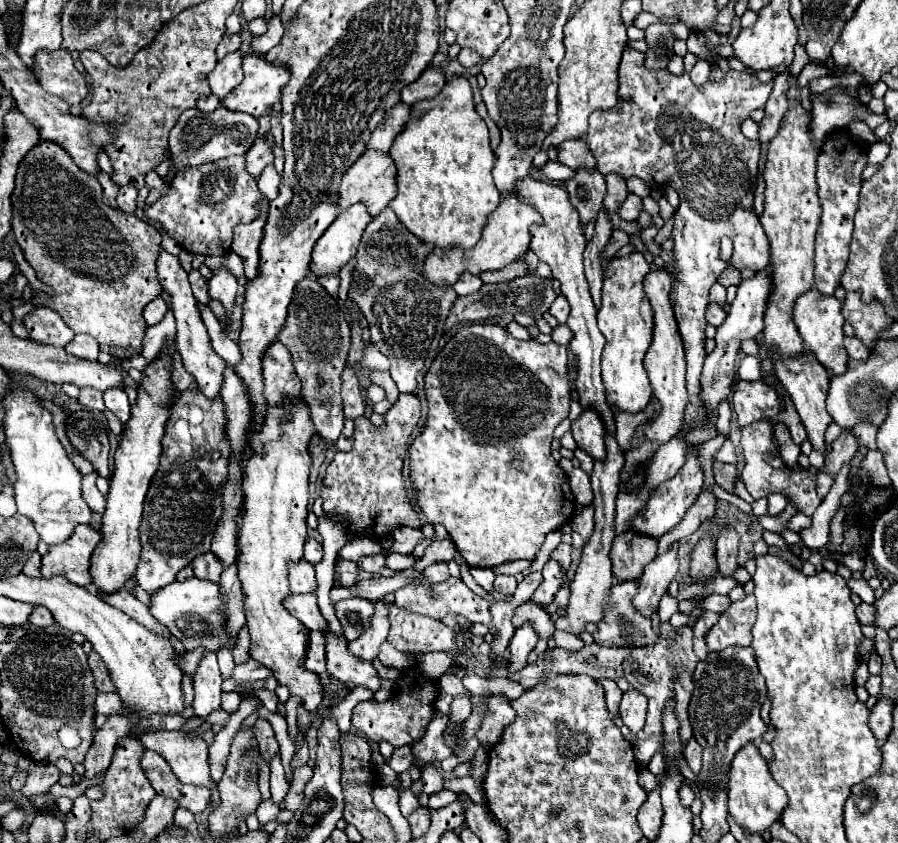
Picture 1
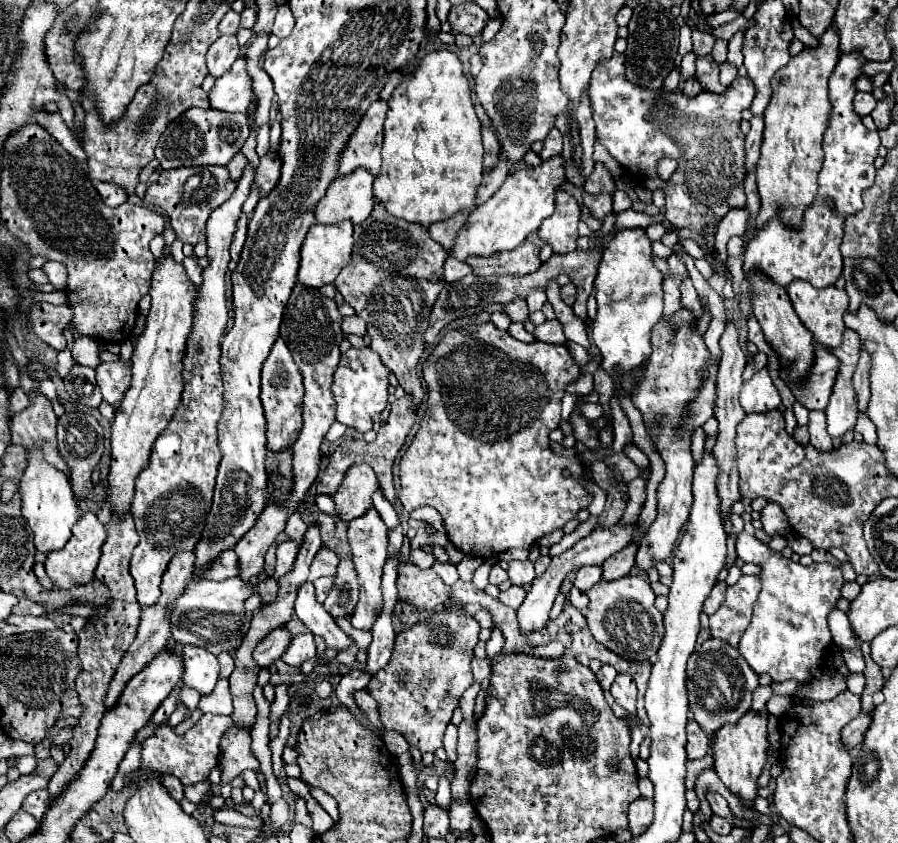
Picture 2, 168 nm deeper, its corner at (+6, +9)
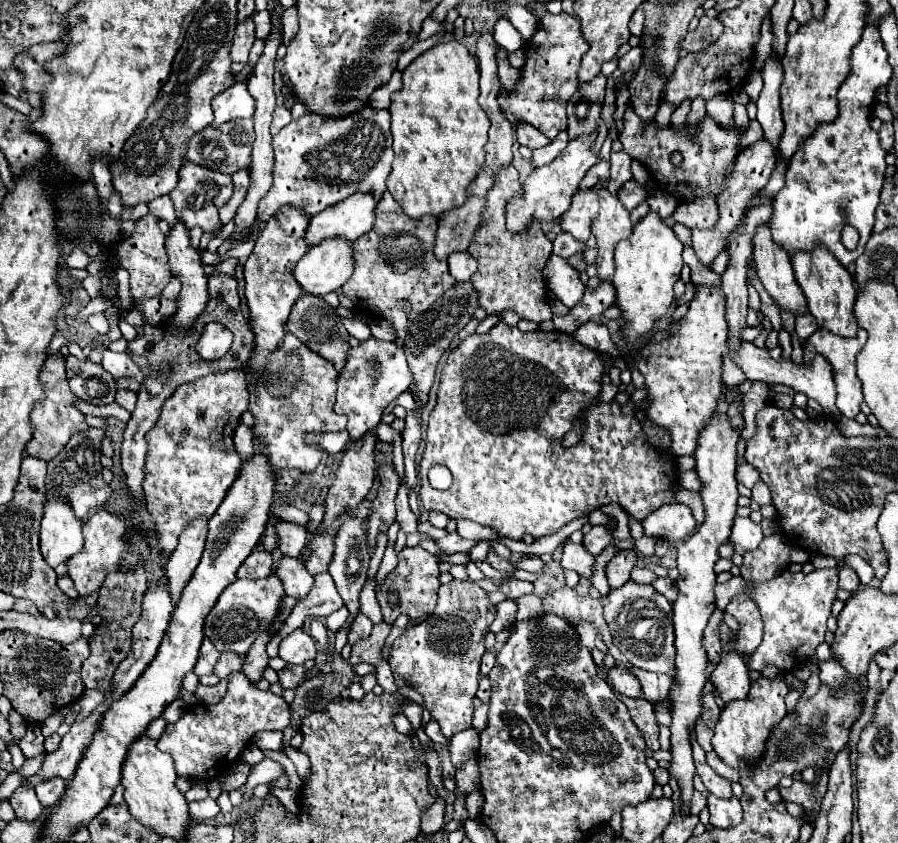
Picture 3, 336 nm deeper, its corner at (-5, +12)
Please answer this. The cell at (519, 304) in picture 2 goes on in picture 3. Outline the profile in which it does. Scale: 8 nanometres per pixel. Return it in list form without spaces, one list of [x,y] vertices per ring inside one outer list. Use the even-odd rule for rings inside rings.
[[[514,166],[500,168],[494,186],[488,192],[488,206],[482,214],[482,224],[476,230],[476,238],[468,248],[468,252],[478,260],[478,270],[474,272],[470,282],[478,290],[480,306],[488,314],[514,310],[520,318],[540,324],[552,318],[552,310],[548,304],[548,290],[542,276],[544,264],[552,254],[552,242],[544,236],[540,228],[532,228],[528,236],[512,236],[504,228],[504,224],[500,222],[500,210],[504,210],[504,204],[516,192],[520,192],[516,168]]]

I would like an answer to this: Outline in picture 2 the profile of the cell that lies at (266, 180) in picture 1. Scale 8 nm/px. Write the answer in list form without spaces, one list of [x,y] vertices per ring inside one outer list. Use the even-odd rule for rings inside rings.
[[[269,123],[261,125],[259,131],[257,131],[257,155],[265,155],[269,151]]]

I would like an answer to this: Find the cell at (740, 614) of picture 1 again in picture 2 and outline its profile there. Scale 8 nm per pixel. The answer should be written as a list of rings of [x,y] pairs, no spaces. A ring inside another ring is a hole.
[[[741,575],[733,587],[727,587],[721,607],[709,615],[711,635],[737,647],[741,635],[751,623],[751,609],[761,591],[759,577]]]

